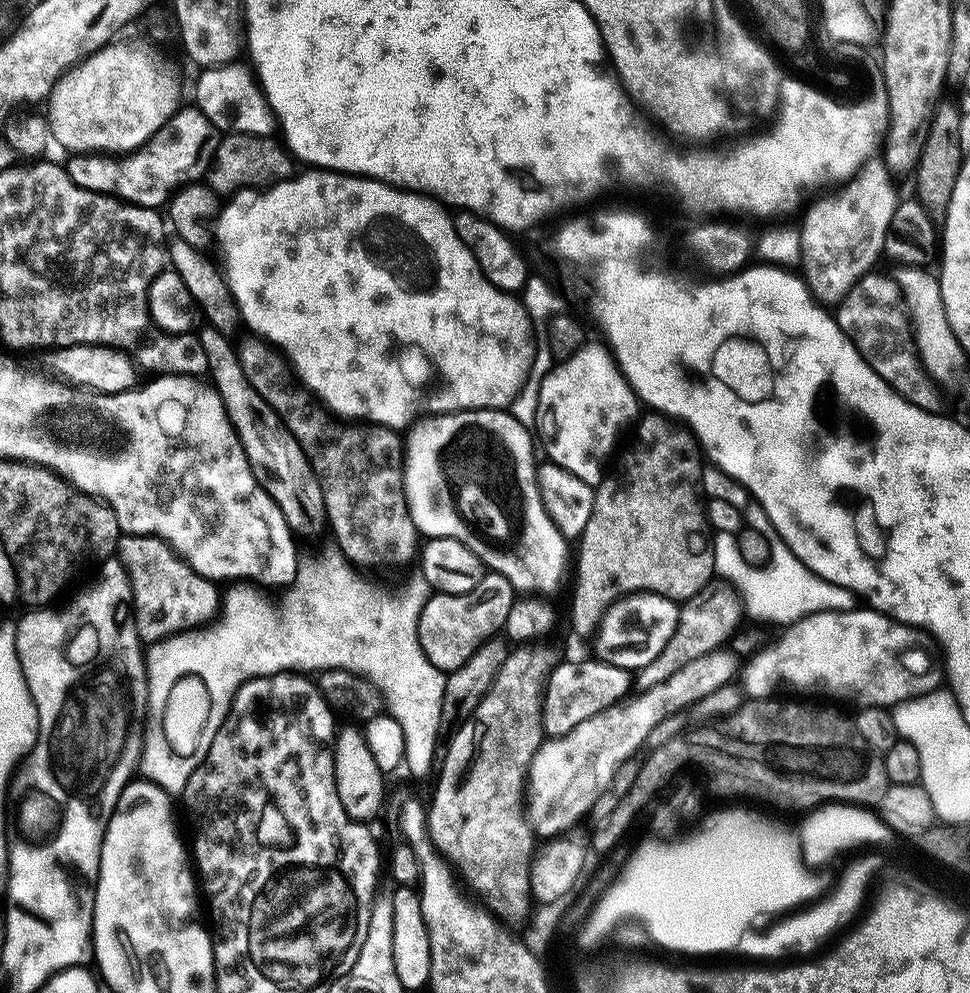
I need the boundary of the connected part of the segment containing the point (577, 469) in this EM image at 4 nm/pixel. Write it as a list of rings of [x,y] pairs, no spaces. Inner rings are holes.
[[[585,342],[582,350],[570,358],[553,363],[538,390],[538,414],[535,435],[544,443],[544,452],[551,463],[570,470],[574,478],[599,486],[604,480],[604,463],[612,447],[620,440],[624,427],[635,425],[642,405],[634,390],[603,343]]]

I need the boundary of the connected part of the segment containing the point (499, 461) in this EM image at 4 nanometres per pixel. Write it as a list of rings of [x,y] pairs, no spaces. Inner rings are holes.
[[[503,408],[423,417],[406,432],[404,493],[408,513],[421,537],[454,538],[462,542],[462,546],[470,546],[485,569],[502,574],[517,593],[548,598],[551,592],[559,590],[564,580],[564,567],[570,564],[570,544],[540,497],[540,483],[536,477],[538,459],[532,449],[532,440],[534,444],[533,433],[515,420],[511,411]]]

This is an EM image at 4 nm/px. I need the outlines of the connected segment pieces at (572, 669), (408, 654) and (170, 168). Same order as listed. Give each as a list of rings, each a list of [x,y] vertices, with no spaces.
[[[601,658],[576,660],[573,664],[557,663],[548,675],[542,695],[540,722],[545,737],[570,734],[578,722],[586,722],[586,718],[594,718],[594,714],[625,699],[631,684],[634,684],[634,676],[629,669],[608,664]]]
[[[334,556],[334,558],[324,558],[316,566],[301,561],[297,565],[296,579],[293,580],[290,592],[290,600],[284,605],[281,612],[278,612],[268,601],[263,600],[257,589],[240,588],[244,586],[232,586],[227,593],[222,596],[222,615],[211,626],[201,627],[199,630],[189,630],[179,632],[175,636],[169,636],[167,640],[160,640],[157,644],[147,645],[146,663],[148,665],[148,695],[150,697],[150,707],[146,717],[146,731],[144,733],[144,755],[140,757],[139,771],[142,773],[143,779],[151,780],[153,784],[157,784],[160,788],[165,788],[169,794],[183,793],[186,782],[190,778],[190,774],[194,774],[194,770],[198,770],[200,763],[206,758],[206,754],[210,750],[210,742],[214,742],[214,734],[218,734],[218,730],[222,726],[222,722],[228,717],[228,708],[232,704],[236,691],[240,689],[247,680],[252,680],[255,676],[277,676],[279,672],[295,671],[300,674],[316,674],[326,669],[346,669],[348,672],[354,672],[357,676],[363,676],[380,687],[381,695],[384,697],[387,715],[393,716],[398,722],[398,726],[402,726],[402,734],[406,734],[406,750],[404,751],[404,764],[408,772],[412,776],[428,776],[431,777],[434,772],[434,765],[438,760],[438,752],[436,756],[436,743],[442,739],[440,731],[440,719],[442,718],[442,694],[444,693],[445,673],[438,670],[438,666],[434,666],[434,662],[430,662],[430,658],[426,658],[426,654],[422,650],[422,646],[418,642],[418,618],[420,612],[424,608],[424,602],[429,595],[430,589],[423,579],[415,578],[408,584],[408,589],[401,596],[376,596],[376,592],[367,582],[358,577],[359,573],[348,563],[344,557]]]
[[[195,106],[181,107],[136,151],[121,158],[107,158],[102,154],[76,154],[67,161],[66,167],[70,178],[82,186],[82,190],[94,190],[115,196],[117,200],[124,200],[128,204],[159,209],[168,204],[175,190],[199,181],[205,175],[204,163],[211,161],[214,151],[212,135],[214,129],[206,114],[202,114]]]

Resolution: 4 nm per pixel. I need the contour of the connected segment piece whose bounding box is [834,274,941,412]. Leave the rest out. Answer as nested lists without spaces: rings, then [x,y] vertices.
[[[869,274],[863,276],[835,305],[836,325],[854,342],[858,354],[866,358],[876,371],[902,398],[914,402],[914,406],[935,412],[941,406],[937,387],[920,367],[910,337],[910,325],[901,308],[899,289],[891,279]]]

